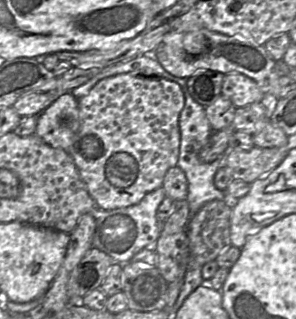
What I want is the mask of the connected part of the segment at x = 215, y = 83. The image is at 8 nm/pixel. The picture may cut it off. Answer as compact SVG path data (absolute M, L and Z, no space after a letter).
M197 70L187 78L187 88L192 98L204 107L213 103L222 91L225 74L213 70Z

